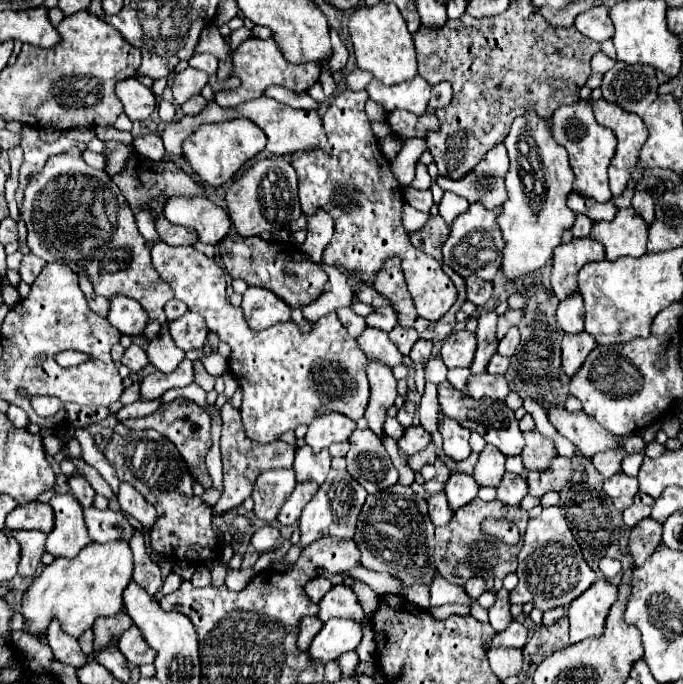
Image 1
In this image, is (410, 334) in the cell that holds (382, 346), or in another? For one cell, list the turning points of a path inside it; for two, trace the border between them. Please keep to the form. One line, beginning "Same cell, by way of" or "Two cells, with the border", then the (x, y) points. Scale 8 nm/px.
Two cells, with the border (388, 334), (393, 344), (399, 349), (399, 352), (404, 355)

